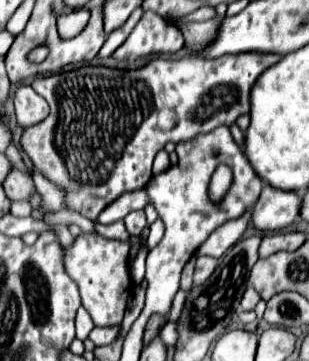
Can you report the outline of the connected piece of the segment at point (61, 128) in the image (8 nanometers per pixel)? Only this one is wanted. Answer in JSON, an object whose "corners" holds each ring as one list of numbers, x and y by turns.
{"corners":[[238,53,222,55,218,59,182,57,176,61,156,57,132,71,88,65,68,73,36,77,32,89,48,101,50,115,40,121,40,125,24,129,20,139,22,151,30,157,34,171,42,173,66,193,66,207,70,211,96,221,100,211,124,191,140,189,150,181,154,155,164,149,166,143,190,141,220,125,232,125,240,115,248,113,252,85,278,61,280,55,274,53]]}

